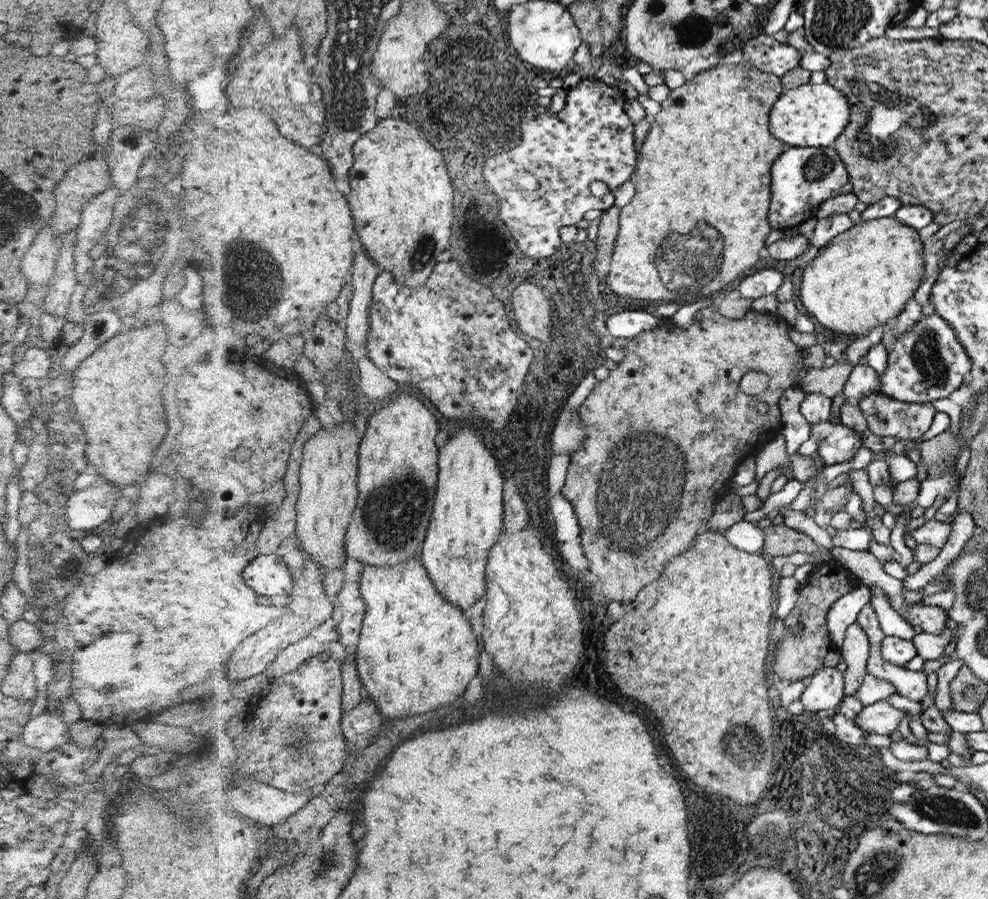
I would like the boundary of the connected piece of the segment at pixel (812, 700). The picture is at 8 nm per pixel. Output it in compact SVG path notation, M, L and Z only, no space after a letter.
M826 667L807 678L800 701L810 714L840 706L845 698L843 674L837 668Z

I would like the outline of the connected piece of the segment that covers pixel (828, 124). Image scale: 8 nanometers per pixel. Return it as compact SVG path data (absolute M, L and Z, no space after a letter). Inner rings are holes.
M806 84L785 89L774 103L774 132L787 148L833 147L850 123L850 99L830 84Z

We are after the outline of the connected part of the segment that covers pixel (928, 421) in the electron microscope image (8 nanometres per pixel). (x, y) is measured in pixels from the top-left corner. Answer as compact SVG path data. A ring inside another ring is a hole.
M878 391L862 395L851 403L858 404L874 434L913 441L930 430L937 413L930 403L907 403Z

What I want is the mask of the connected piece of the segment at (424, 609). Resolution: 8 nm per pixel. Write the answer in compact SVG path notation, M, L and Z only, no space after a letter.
M420 558L397 565L375 567L363 564L362 594L368 604L367 618L359 642L357 662L368 695L380 705L386 718L404 718L406 712L430 712L448 706L462 696L470 680L478 674L480 646L462 607L454 605L434 583L430 569Z

